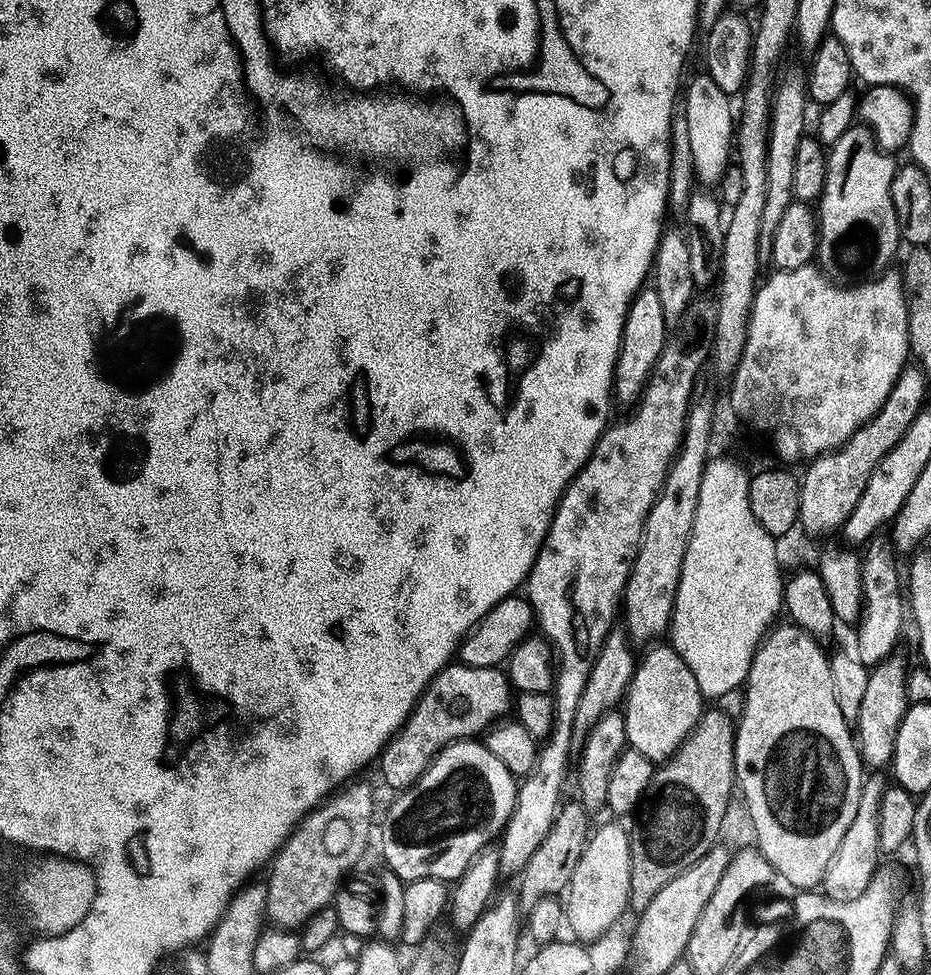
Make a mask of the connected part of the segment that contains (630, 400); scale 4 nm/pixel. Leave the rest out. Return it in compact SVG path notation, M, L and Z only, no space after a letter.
M645 286L637 292L628 306L626 322L622 330L622 342L616 359L616 375L614 377L614 400L617 405L632 406L644 394L644 387L656 369L658 358L662 354L664 344L670 338L668 319L662 314L662 305L656 289Z

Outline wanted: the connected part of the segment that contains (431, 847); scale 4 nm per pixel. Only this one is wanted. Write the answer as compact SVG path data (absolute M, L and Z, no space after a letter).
M456 740L448 744L426 766L424 773L410 787L403 789L383 813L384 822L379 825L382 832L384 863L387 871L405 882L434 878L455 882L468 869L472 857L489 847L492 839L503 833L512 817L516 805L517 777L487 748L484 742Z

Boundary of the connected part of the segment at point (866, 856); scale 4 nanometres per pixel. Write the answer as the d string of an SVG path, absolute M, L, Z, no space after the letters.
M869 775L864 782L864 789L858 802L858 814L854 814L854 822L850 822L850 830L846 830L842 843L828 863L828 869L822 881L822 891L825 896L834 900L853 900L868 889L868 883L878 871L876 859L882 856L879 844L880 830L880 799L886 784L878 777Z

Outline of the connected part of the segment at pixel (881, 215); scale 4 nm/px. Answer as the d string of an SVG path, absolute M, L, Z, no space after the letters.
M851 126L831 145L826 156L824 189L818 201L818 239L815 259L821 272L838 284L851 286L866 280L875 280L893 267L892 259L902 248L898 218L890 198L890 182L898 164L889 153L882 151L876 137L867 126Z

